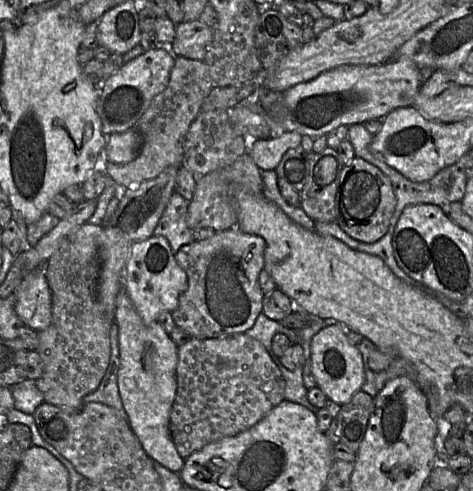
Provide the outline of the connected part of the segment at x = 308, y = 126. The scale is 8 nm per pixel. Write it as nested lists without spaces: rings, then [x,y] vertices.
[[[410,59],[329,70],[284,92],[281,117],[273,124],[273,135],[295,131],[317,138],[340,125],[348,127],[370,119],[381,119],[398,108],[412,105],[421,86],[421,69]]]

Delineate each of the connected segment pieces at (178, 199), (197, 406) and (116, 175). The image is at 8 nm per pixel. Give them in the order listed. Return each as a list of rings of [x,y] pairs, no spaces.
[[[174,192],[154,230],[153,236],[166,238],[174,254],[194,241],[192,230],[186,222],[188,204],[187,200]]]
[[[245,333],[235,334],[232,336],[224,336],[216,339],[206,339],[206,340],[189,338],[184,345],[178,347],[177,355],[178,355],[178,361],[176,367],[176,394],[170,412],[169,428],[176,450],[183,459],[188,458],[192,453],[201,450],[203,447],[205,447],[206,445],[208,445],[213,441],[216,441],[218,439],[227,436],[236,435],[246,430],[247,428],[255,425],[274,407],[276,407],[279,403],[285,400],[284,397],[285,381],[282,377],[281,372],[279,371],[277,366],[273,363],[273,361],[270,359],[263,345],[257,340],[249,337]]]
[[[176,56],[169,83],[149,104],[136,124],[142,138],[138,156],[127,164],[106,164],[105,173],[121,190],[134,187],[157,177],[166,168],[183,164],[183,142],[190,124],[201,111],[201,106],[214,85],[204,61]]]

